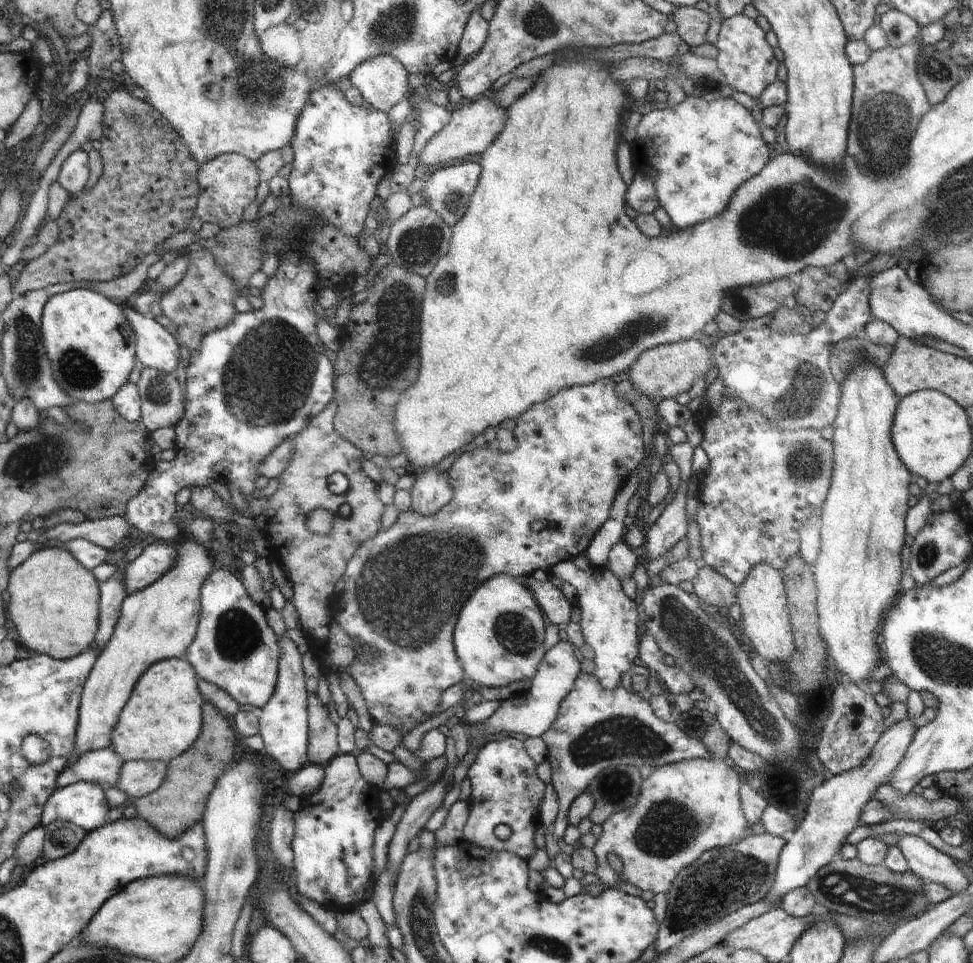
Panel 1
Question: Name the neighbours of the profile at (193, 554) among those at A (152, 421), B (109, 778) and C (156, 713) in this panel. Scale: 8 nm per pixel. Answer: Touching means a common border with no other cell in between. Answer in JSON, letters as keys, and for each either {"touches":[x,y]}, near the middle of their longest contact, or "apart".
{"A":"apart","B":{"touches":[89,752]},"C":{"touches":[162,660]}}

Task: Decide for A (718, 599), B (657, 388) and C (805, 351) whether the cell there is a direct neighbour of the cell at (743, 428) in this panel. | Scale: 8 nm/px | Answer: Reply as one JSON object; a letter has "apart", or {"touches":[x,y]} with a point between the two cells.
{"A":{"touches":[721,574]},"B":"apart","C":{"touches":[767,418]}}

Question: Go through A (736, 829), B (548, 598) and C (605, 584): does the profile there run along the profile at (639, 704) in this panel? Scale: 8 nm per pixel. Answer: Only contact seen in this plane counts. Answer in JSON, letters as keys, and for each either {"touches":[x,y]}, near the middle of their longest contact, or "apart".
{"A":{"touches":[683,760]},"B":"apart","C":{"touches":[602,684]}}

